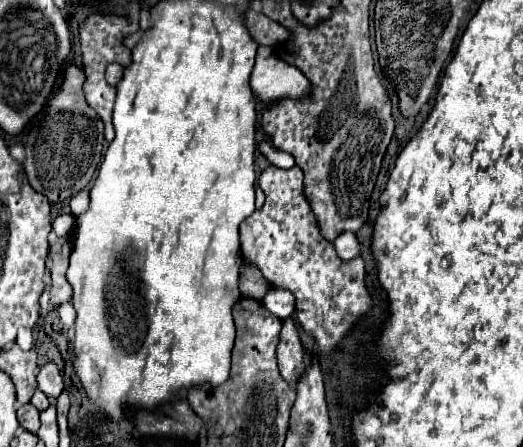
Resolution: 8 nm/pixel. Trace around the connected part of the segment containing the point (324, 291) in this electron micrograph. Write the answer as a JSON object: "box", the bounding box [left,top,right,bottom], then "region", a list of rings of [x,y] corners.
{"box":[239,166,373,352],"region":[[[269,166],[259,176],[259,188],[265,192],[265,204],[261,210],[255,210],[245,222],[239,226],[239,238],[241,238],[241,252],[243,258],[251,264],[255,264],[263,278],[273,288],[285,288],[295,296],[295,312],[297,322],[301,328],[315,338],[321,350],[333,352],[337,344],[343,340],[343,336],[349,332],[349,328],[355,324],[355,320],[367,312],[373,304],[367,288],[365,288],[365,266],[363,260],[357,256],[349,262],[341,260],[333,244],[321,238],[319,228],[315,226],[315,216],[311,214],[311,206],[307,198],[303,196],[303,172],[297,170],[297,166],[289,170],[281,170],[275,166]]]}

